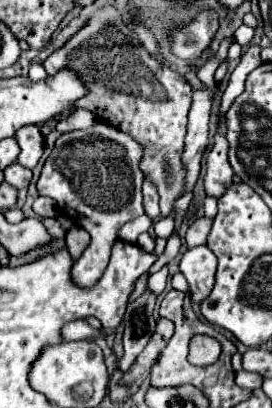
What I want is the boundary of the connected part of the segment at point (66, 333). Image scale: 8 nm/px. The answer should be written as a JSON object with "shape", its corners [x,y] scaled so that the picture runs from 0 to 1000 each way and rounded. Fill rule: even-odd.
{"shape":[[[287,782],[243,792],[228,804],[228,831],[235,836],[287,836],[331,826],[390,828],[390,814],[338,804],[313,782]]]}

